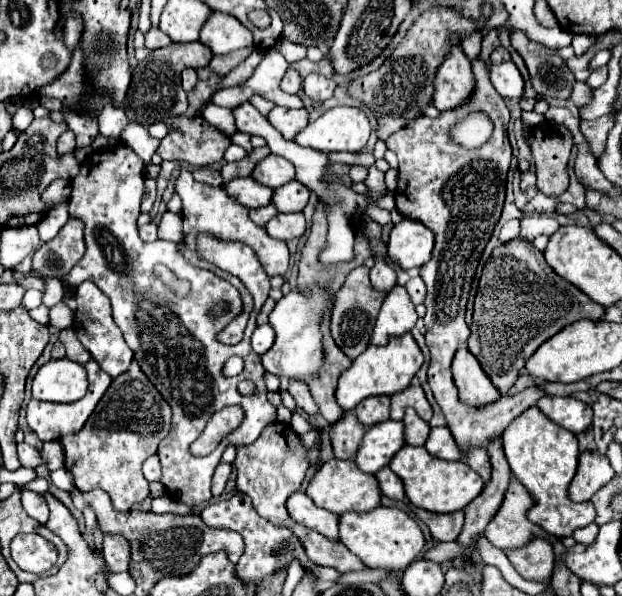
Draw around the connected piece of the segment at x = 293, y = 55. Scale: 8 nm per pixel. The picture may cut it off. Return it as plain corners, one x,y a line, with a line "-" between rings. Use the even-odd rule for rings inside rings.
281,38
275,48
285,56
287,62
297,62
297,60
303,60
305,58
305,48
299,46
299,44
293,44
293,42
287,42
285,38

